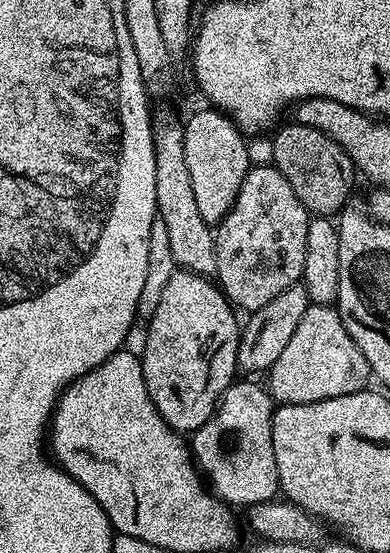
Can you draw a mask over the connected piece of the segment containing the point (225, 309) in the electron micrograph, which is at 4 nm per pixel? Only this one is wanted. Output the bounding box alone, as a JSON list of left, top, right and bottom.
[140,269,242,433]

